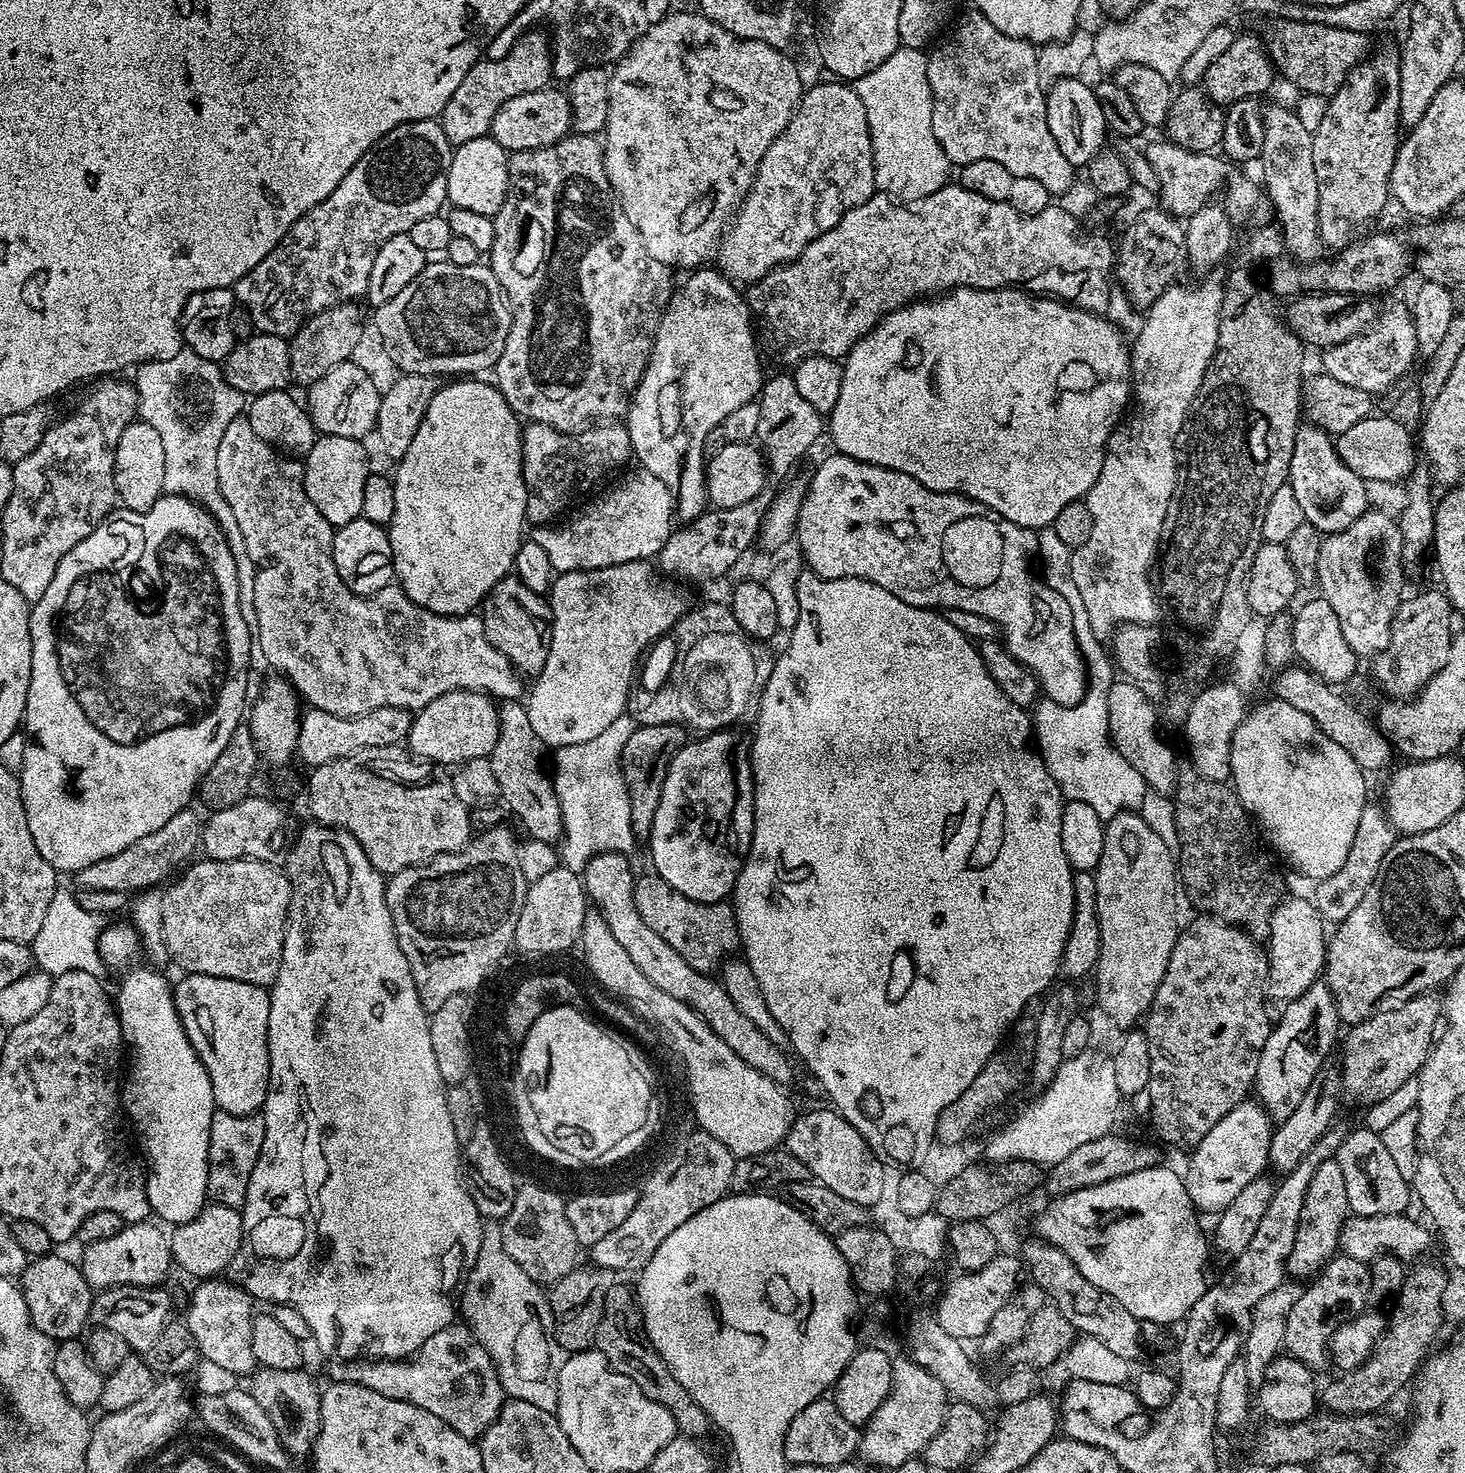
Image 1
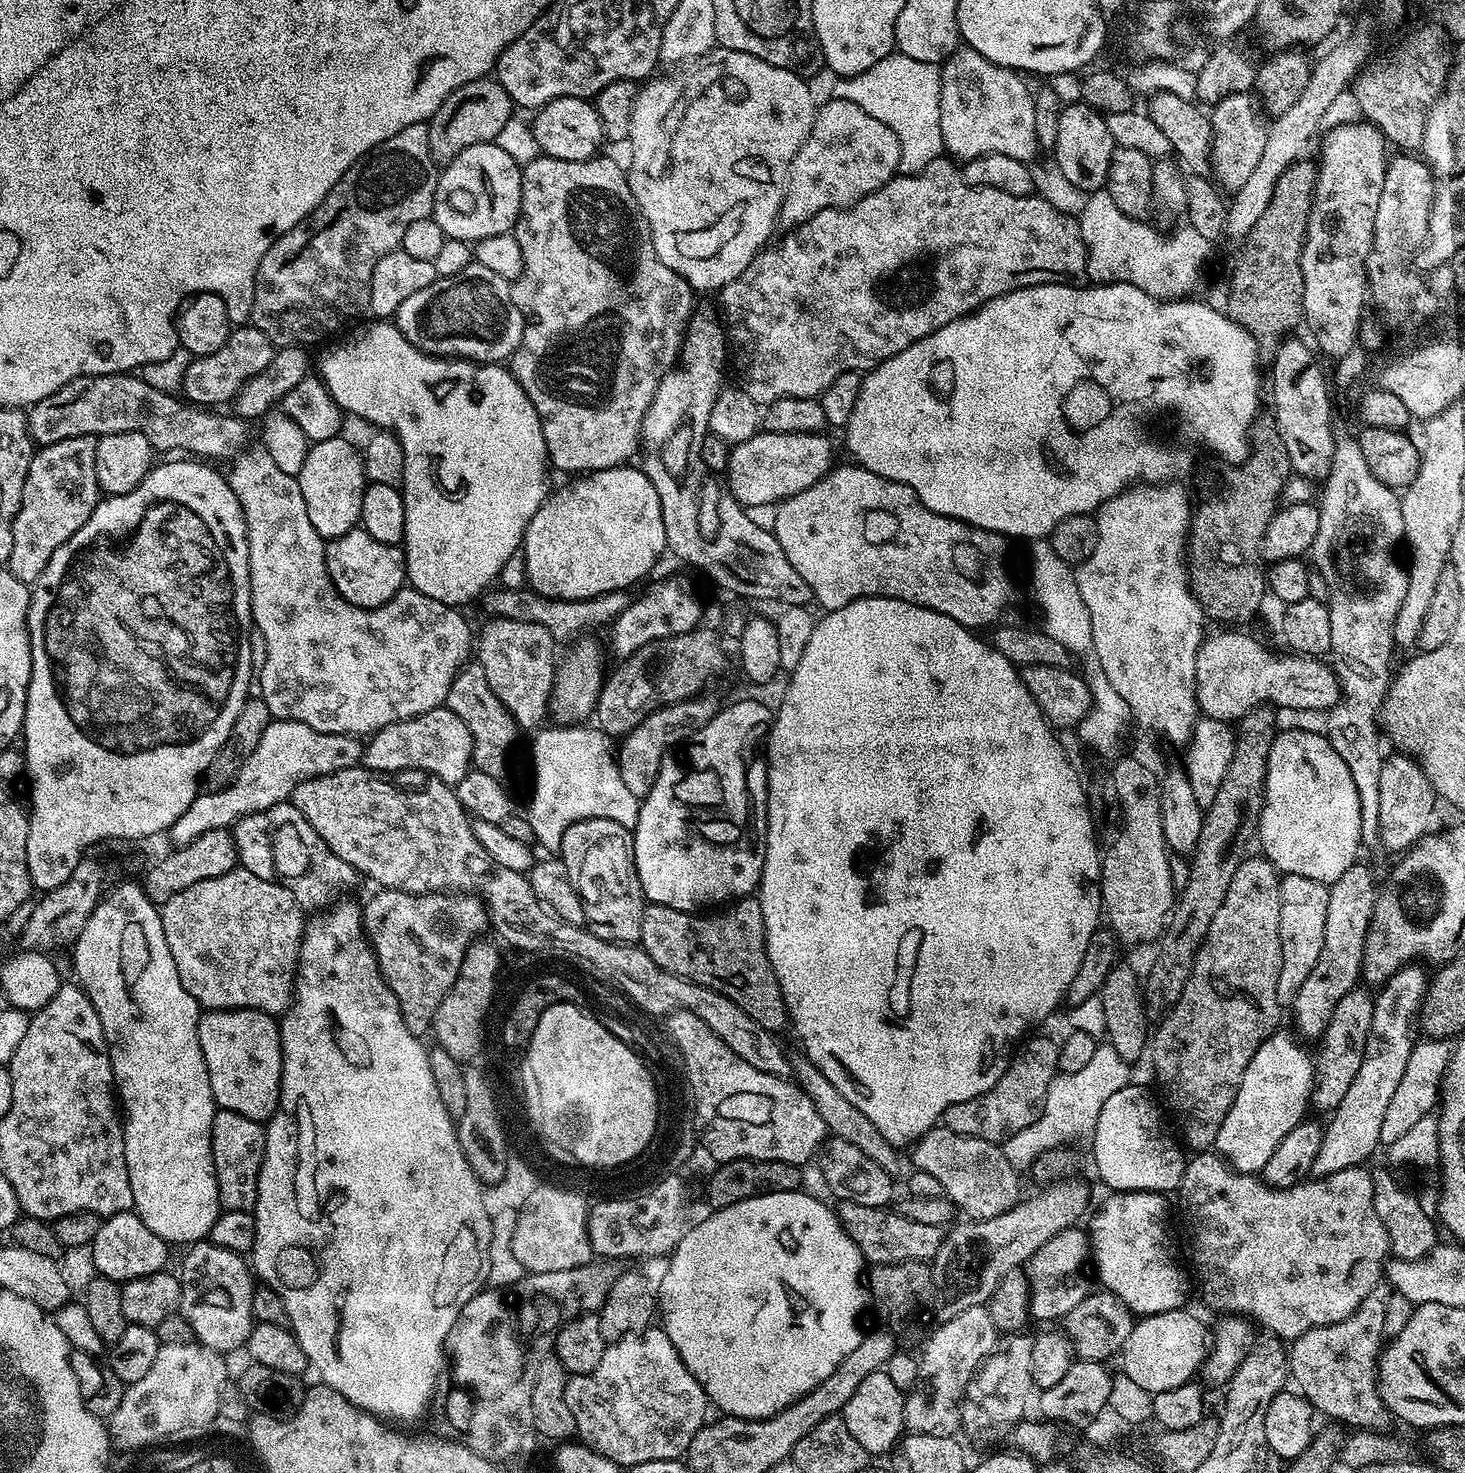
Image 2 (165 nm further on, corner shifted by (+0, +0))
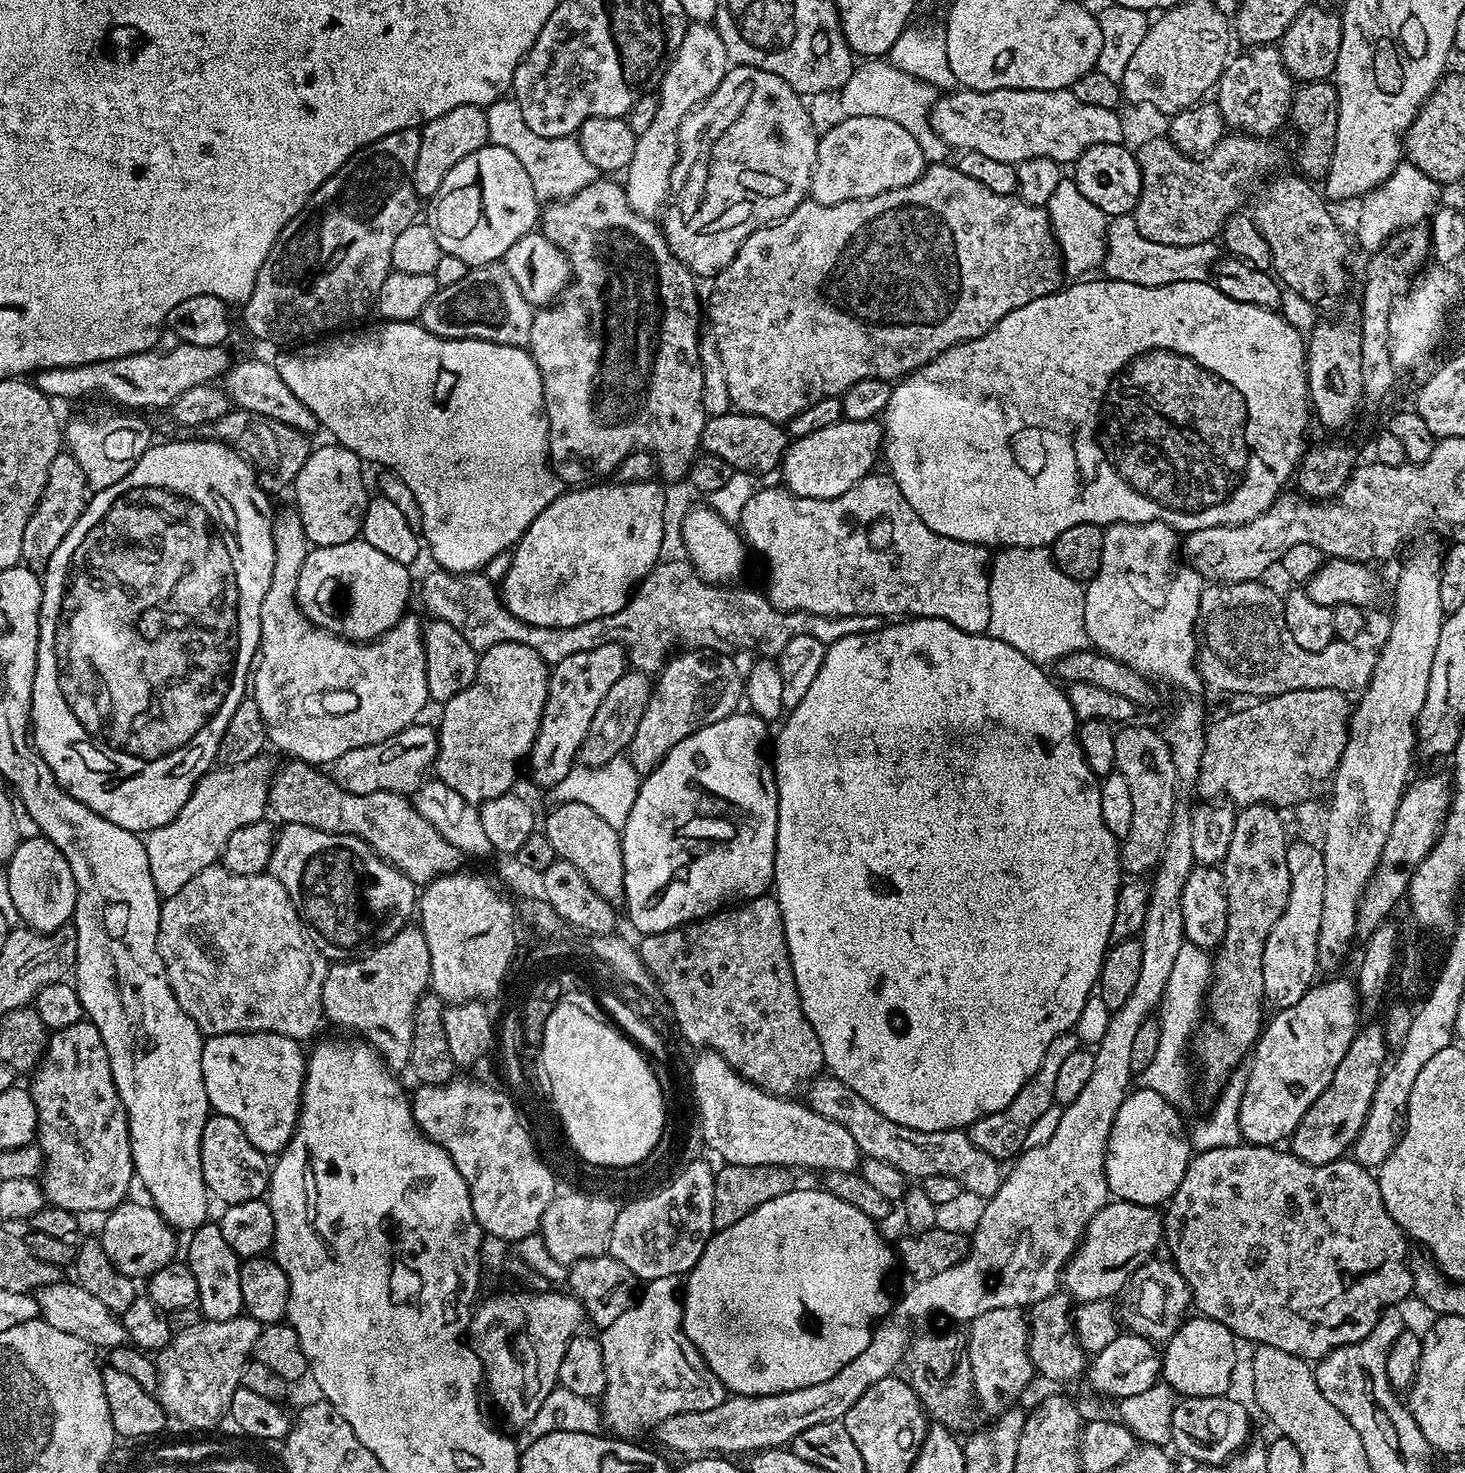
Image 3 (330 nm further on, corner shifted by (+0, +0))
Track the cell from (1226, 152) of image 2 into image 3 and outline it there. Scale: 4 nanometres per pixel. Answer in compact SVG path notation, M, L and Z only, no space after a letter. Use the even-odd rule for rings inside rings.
M1261 44L1229 59L1220 76L1220 83L1214 89L1214 102L1229 129L1240 134L1268 138L1273 135L1271 132L1289 123L1293 95L1294 81L1282 62L1279 47Z

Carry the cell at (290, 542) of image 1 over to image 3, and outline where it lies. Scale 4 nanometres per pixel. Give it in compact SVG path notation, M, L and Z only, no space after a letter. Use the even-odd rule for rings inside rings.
M294 510L275 513L272 534L273 573L270 574L266 598L262 598L260 650L250 680L250 696L258 702L258 710L262 710L266 740L271 747L273 744L281 748L285 757L293 760L304 760L313 766L328 766L332 761L342 758L346 750L358 750L362 746L386 742L386 738L421 719L420 711L430 704L424 630L421 621L416 621L412 614L406 614L390 631L383 632L379 639L357 642L312 624L296 605L296 579L310 550L300 515Z

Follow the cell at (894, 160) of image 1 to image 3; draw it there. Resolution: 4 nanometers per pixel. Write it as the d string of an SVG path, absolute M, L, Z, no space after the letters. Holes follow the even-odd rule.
M868 58L853 67L850 78L846 78L844 85L838 89L839 96L841 113L844 116L890 118L890 122L898 122L898 126L902 126L902 130L914 134L914 142L918 142L918 146L922 146L925 161L944 162L949 159L948 143L932 128L932 108L937 102L938 90L930 82L922 82L922 78L914 78L910 74L906 74L906 70L898 70L898 66L894 66L887 59Z

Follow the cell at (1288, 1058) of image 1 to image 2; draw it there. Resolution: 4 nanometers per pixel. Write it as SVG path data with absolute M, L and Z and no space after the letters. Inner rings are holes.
M1357 862L1331 884L1326 902L1326 934L1322 938L1322 954L1318 954L1318 962L1314 962L1314 970L1310 970L1310 978L1302 982L1302 990L1294 998L1290 1012L1296 1019L1296 1028L1308 1040L1319 1041L1323 1037L1326 1026L1330 1022L1330 1014L1334 1014L1334 1006L1338 1006L1338 998L1342 998L1351 988L1357 987L1361 979L1363 966L1363 948L1366 946L1368 922L1376 905L1378 891L1377 881L1372 881L1372 872L1363 862Z

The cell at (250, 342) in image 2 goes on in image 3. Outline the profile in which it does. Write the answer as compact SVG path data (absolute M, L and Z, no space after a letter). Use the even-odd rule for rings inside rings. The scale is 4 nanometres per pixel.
M177 343L175 347L139 352L102 362L90 362L82 366L44 368L35 373L34 383L43 396L55 398L57 401L58 399L76 400L79 396L96 395L109 396L110 399L120 403L117 405L128 410L167 409L178 398L178 394L186 394L190 386L202 386L219 381L230 367L227 347L190 346L181 343Z

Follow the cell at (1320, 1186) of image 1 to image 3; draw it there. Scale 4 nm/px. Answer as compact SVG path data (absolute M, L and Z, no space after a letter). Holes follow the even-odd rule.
M1241 1142L1234 1146L1196 1152L1189 1159L1186 1174L1182 1174L1182 1182L1178 1182L1178 1190L1171 1200L1167 1201L1166 1211L1163 1213L1164 1240L1166 1248L1168 1244L1169 1250L1172 1251L1170 1256L1177 1270L1182 1274L1182 1278L1188 1280L1195 1311L1201 1317L1224 1323L1241 1341L1253 1340L1253 1345L1274 1346L1274 1350L1286 1350L1286 1354L1294 1354L1303 1360L1315 1362L1338 1346L1346 1346L1366 1338L1366 1334L1374 1330L1378 1318L1387 1308L1403 1305L1403 1300L1413 1295L1410 1251L1408 1252L1410 1244L1398 1222L1390 1218L1382 1202L1376 1177L1369 1169L1351 1158L1341 1158L1329 1164L1311 1164L1302 1162L1292 1155L1291 1151L1279 1152L1280 1150L1276 1146Z

